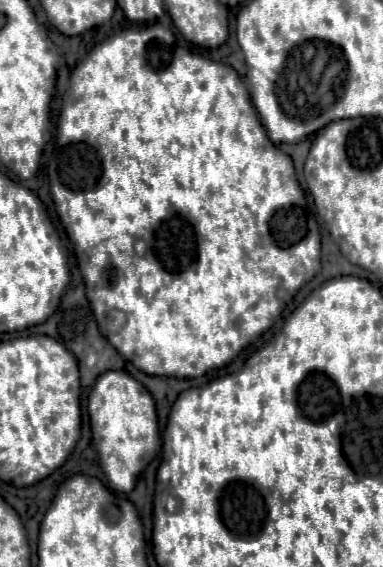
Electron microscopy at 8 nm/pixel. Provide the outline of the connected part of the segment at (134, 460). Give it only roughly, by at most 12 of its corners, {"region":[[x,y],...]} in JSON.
{"region":[[126,371],[88,397],[100,467],[130,493],[160,451],[156,405]]}

